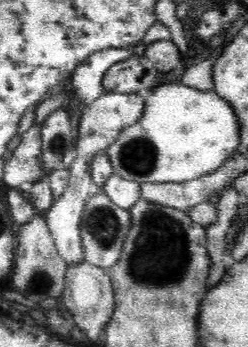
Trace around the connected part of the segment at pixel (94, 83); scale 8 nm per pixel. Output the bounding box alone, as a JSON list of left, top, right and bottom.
[69,48,134,103]

